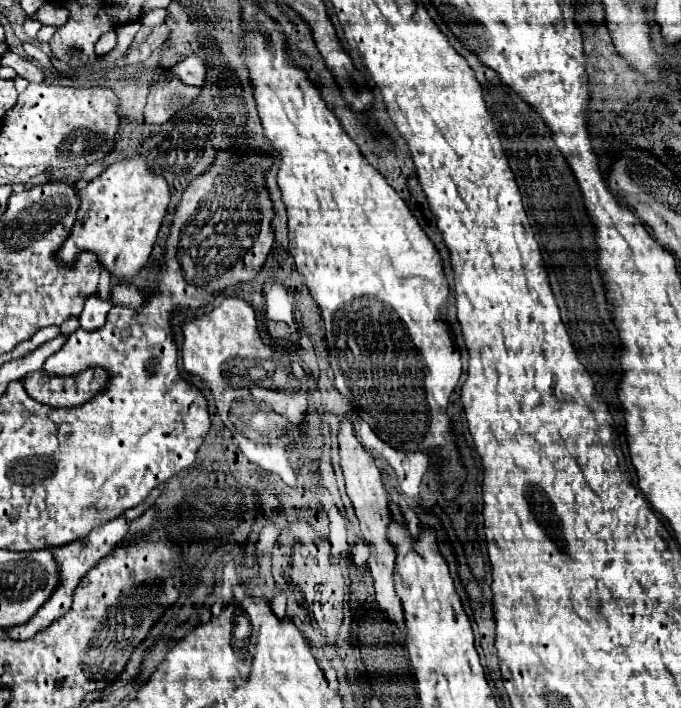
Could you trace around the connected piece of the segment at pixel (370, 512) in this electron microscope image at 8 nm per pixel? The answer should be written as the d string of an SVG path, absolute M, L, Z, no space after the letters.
M349 419L341 421L341 431L339 431L339 453L341 453L341 469L345 475L345 485L347 485L347 495L353 501L355 515L359 519L359 527L363 533L365 543L369 545L369 567L371 567L371 577L375 581L375 599L379 609L387 615L389 621L403 625L403 607L401 599L395 593L393 585L393 567L395 567L395 545L387 539L387 525L391 523L391 501L387 497L387 491L381 483L381 473L373 461L373 457L361 447L353 433L353 423Z

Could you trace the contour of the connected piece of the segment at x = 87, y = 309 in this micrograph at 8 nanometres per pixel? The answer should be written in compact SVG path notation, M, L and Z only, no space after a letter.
M91 295L91 297L87 299L81 315L79 315L81 327L87 329L87 331L95 331L95 329L103 327L105 317L107 317L107 313L109 313L111 307L113 307L111 301L105 301L105 299L97 297L97 295Z

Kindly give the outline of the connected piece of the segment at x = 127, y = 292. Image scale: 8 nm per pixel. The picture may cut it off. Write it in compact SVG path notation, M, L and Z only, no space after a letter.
M115 283L113 291L111 291L111 301L115 305L125 305L131 309L137 309L145 303L141 291L133 283Z

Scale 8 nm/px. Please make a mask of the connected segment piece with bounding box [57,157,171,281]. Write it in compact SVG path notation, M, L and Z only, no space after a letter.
M143 157L125 159L109 165L99 177L83 187L79 195L79 219L73 233L57 253L57 259L71 263L77 253L89 249L97 253L99 263L111 275L115 275L119 281L131 281L131 277L137 275L147 263L157 239L157 231L167 213L171 193L165 177L151 171Z

